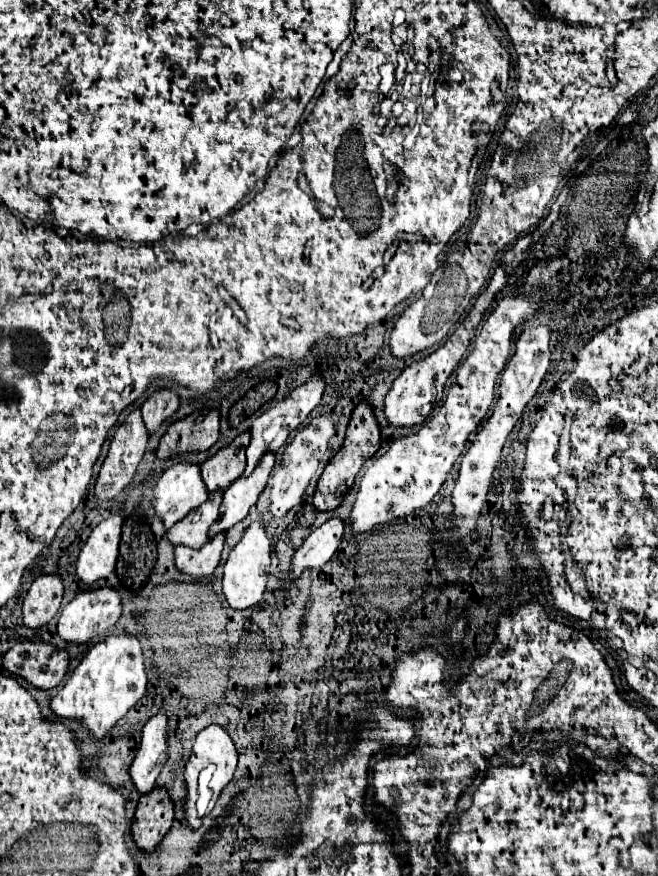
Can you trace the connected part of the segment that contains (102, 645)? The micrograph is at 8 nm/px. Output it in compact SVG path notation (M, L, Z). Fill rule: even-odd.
M118 630L90 648L90 652L74 668L72 676L66 680L60 692L52 698L50 708L58 716L84 720L94 738L104 738L110 728L120 718L124 718L124 714L144 696L146 684L148 678L144 672L144 654L140 640L126 630Z

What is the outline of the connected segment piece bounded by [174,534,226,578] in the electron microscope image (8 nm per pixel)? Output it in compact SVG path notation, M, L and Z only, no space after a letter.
M216 534L202 546L202 550L190 550L190 546L176 546L176 568L190 578L206 578L220 562L220 552L226 534Z

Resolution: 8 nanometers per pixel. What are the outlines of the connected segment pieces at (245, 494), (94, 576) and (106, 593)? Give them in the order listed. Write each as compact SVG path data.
M264 454L250 476L236 478L230 484L230 490L224 492L224 500L222 500L222 506L220 506L220 516L214 522L214 526L210 528L210 538L216 532L228 530L236 522L246 518L250 506L256 504L258 496L262 494L262 490L266 486L266 480L268 480L268 476L274 468L274 460L276 460L274 456L276 454Z
M120 514L108 516L92 530L76 562L78 578L84 584L92 584L96 580L108 578L114 572L118 560L118 548L120 548L120 534L122 534Z
M102 586L98 590L82 590L70 600L58 618L58 634L66 642L88 642L96 640L106 634L108 628L112 628L122 614L122 598L120 598L120 586Z

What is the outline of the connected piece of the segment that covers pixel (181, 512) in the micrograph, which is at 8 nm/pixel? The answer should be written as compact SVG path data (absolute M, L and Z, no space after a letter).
M178 462L164 470L154 490L154 510L164 520L166 530L182 520L192 508L200 506L208 498L206 486L202 486L200 464Z

